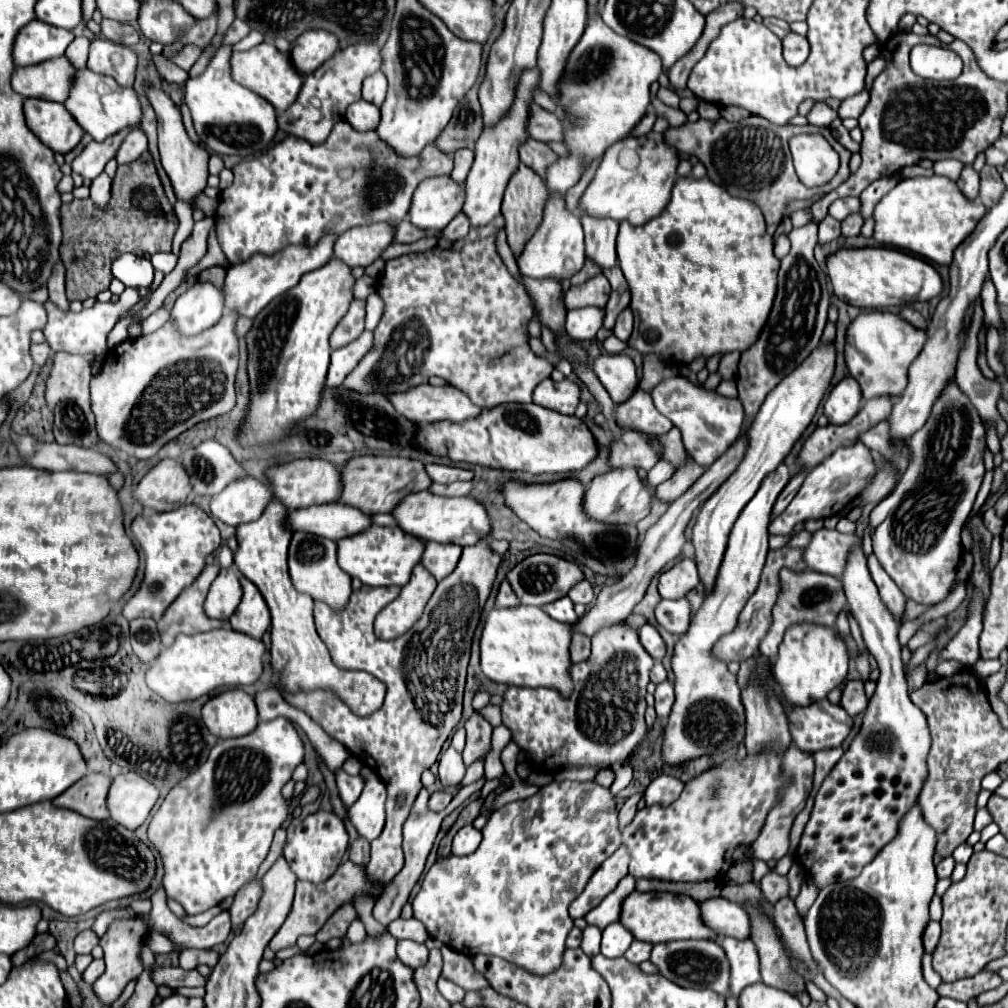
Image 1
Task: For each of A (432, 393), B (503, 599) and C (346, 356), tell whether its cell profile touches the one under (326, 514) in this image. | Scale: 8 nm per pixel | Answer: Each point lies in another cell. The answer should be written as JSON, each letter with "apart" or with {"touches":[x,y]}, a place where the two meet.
{"A":"apart","B":"apart","C":"apart"}

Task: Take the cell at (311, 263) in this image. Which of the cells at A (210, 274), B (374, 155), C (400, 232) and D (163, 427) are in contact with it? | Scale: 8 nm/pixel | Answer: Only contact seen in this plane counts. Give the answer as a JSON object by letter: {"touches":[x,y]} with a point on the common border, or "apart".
{"A":{"touches":[224,278]},"B":{"touches":[283,250]},"C":"apart","D":{"touches":[231,313]}}

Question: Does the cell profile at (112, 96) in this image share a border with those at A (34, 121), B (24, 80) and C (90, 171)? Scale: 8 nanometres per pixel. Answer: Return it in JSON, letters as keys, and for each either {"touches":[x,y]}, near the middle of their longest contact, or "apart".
{"A":{"touches":[74,117]},"B":{"touches":[71,87]},"C":{"touches":[108,136]}}

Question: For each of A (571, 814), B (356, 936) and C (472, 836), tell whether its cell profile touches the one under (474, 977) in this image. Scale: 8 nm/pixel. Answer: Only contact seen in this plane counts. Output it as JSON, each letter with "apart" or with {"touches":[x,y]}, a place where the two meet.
{"A":{"touches":[455,949]},"B":"apart","C":"apart"}

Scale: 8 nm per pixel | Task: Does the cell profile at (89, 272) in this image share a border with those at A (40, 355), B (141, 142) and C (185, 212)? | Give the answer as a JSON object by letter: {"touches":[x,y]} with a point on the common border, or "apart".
{"A":"apart","B":{"touches":[134,160]},"C":{"touches":[176,230]}}

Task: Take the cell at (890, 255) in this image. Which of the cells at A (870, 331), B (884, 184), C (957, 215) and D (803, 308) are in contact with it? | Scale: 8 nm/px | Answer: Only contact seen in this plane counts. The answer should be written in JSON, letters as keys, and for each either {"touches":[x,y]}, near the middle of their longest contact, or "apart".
{"A":{"touches":[882,309]},"B":"apart","C":{"touches":[903,250]},"D":{"touches":[828,280]}}

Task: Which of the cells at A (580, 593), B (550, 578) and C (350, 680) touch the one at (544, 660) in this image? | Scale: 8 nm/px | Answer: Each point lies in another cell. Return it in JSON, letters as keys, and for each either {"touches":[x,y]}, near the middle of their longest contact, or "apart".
{"A":"apart","B":{"touches":[530,605]},"C":"apart"}

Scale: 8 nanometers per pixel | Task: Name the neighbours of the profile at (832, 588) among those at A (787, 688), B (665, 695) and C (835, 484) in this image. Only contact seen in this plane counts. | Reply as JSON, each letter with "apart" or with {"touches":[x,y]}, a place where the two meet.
{"A":{"touches":[798,624]},"B":"apart","C":"apart"}

